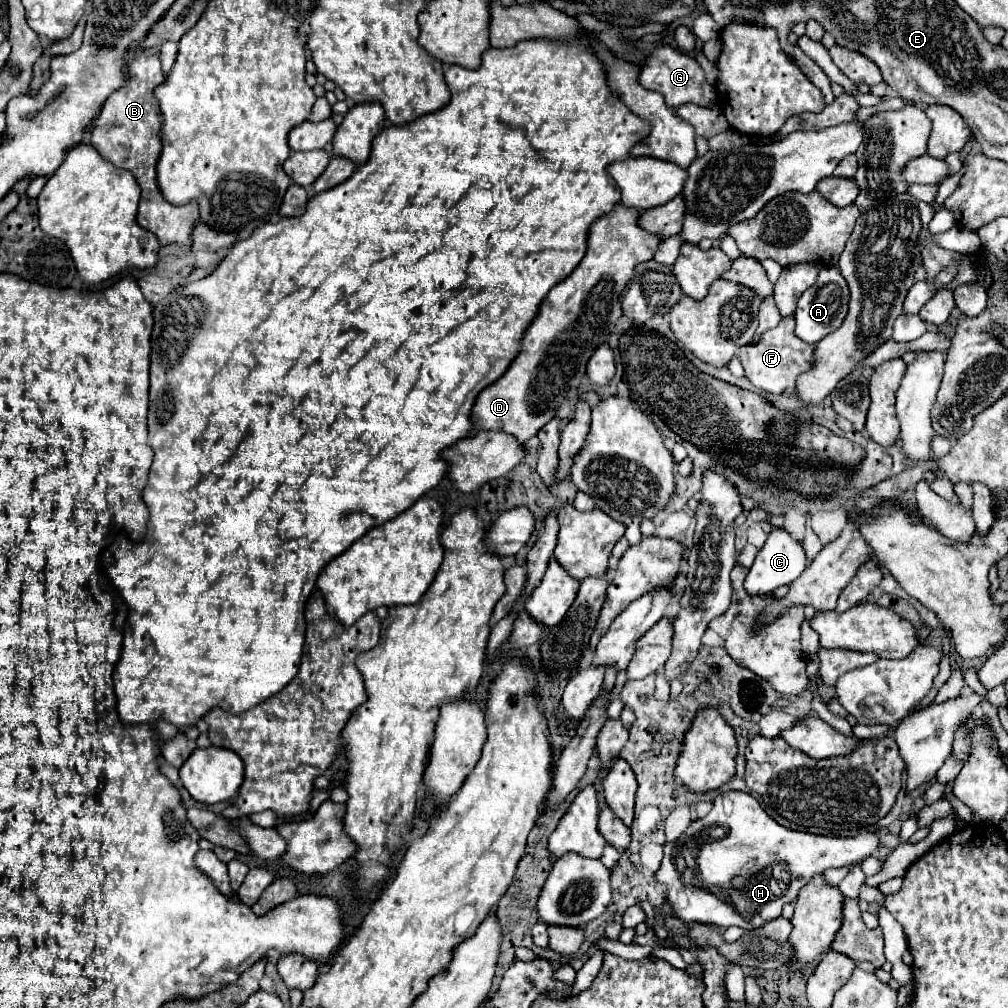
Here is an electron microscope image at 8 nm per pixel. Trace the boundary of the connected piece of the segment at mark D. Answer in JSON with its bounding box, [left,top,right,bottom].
[472,204,662,444]

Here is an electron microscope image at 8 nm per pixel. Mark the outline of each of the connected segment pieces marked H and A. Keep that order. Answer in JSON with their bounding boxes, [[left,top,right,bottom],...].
[[656,792,878,930],[794,266,848,344]]

